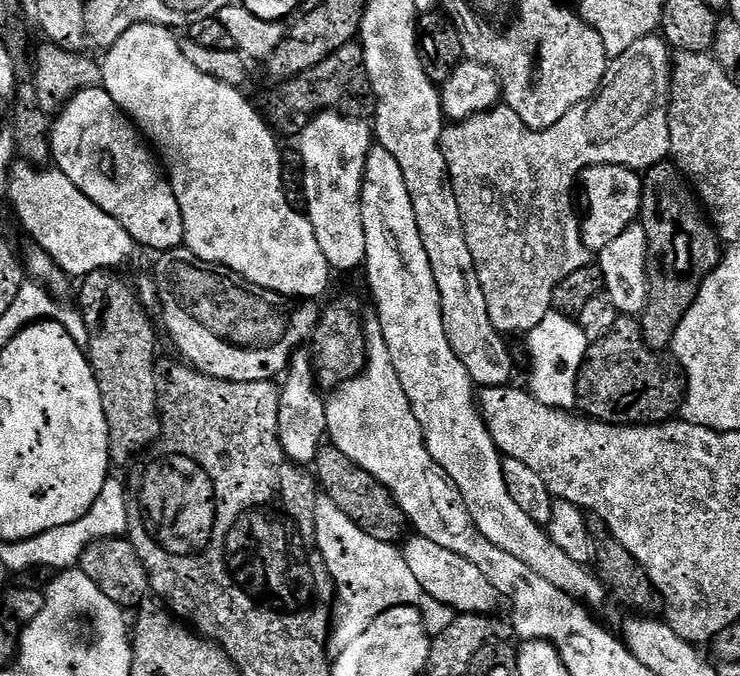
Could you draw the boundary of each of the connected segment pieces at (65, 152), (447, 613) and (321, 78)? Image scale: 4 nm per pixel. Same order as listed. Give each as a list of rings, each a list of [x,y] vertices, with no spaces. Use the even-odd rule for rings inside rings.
[[[103,87],[79,92],[55,117],[50,135],[51,163],[94,206],[106,210],[141,249],[153,248],[159,254],[184,244],[184,219],[171,179],[145,137]]]
[[[319,495],[315,502],[315,536],[323,560],[336,588],[337,602],[333,607],[333,626],[329,633],[328,650],[331,657],[342,654],[388,609],[410,605],[426,609],[428,618],[454,620],[451,608],[433,601],[418,584],[410,570],[403,551],[393,544],[379,542],[361,530],[359,526],[335,505],[334,500]]]
[[[359,42],[342,46],[318,66],[275,85],[276,93],[268,100],[267,119],[277,133],[299,137],[304,127],[322,112],[333,110],[354,120],[367,121],[376,115],[376,95],[366,74],[364,48]]]

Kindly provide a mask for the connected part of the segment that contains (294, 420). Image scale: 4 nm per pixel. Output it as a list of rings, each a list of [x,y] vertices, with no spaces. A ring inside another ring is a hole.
[[[301,348],[292,356],[284,379],[281,383],[278,414],[279,441],[290,461],[308,466],[315,461],[325,441],[328,427],[326,426],[327,403],[318,387],[314,358],[307,349]]]

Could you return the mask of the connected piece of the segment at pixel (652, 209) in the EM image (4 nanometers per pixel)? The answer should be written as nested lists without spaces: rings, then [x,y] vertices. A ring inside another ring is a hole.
[[[675,163],[655,164],[653,168],[647,169],[643,182],[644,193],[639,223],[643,224],[646,230],[648,243],[648,304],[639,317],[639,322],[640,330],[644,333],[644,341],[655,352],[664,352],[671,345],[674,334],[686,310],[694,302],[702,282],[720,265],[722,241],[717,236],[711,220],[708,219],[697,193],[690,187],[689,181],[685,179]]]

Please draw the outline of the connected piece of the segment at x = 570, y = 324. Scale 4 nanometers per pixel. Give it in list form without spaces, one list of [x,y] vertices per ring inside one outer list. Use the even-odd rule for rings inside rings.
[[[553,310],[546,314],[546,318],[542,318],[542,322],[538,322],[538,326],[534,326],[532,332],[527,333],[526,340],[528,340],[528,352],[532,355],[532,385],[530,385],[530,391],[534,399],[542,402],[542,406],[561,410],[575,409],[578,374],[588,353],[590,343],[586,334],[582,334],[579,323],[573,317],[564,316],[561,312]]]

